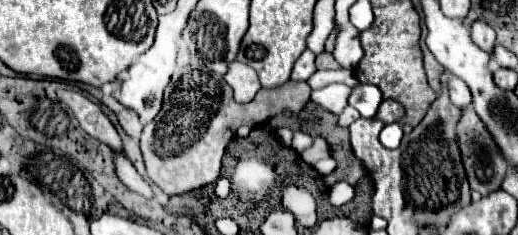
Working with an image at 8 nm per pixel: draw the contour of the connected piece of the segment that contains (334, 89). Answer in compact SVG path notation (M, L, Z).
M331 83L323 89L317 89L311 93L311 101L323 107L325 111L331 111L339 115L347 107L347 97L351 93L351 87L345 83Z

